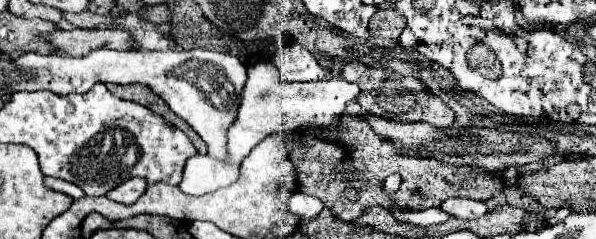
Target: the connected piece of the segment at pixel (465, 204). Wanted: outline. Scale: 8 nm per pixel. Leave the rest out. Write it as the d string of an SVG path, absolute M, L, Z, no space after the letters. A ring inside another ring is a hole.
M448 199L440 207L458 219L478 219L488 211L486 203L472 201L472 199Z

